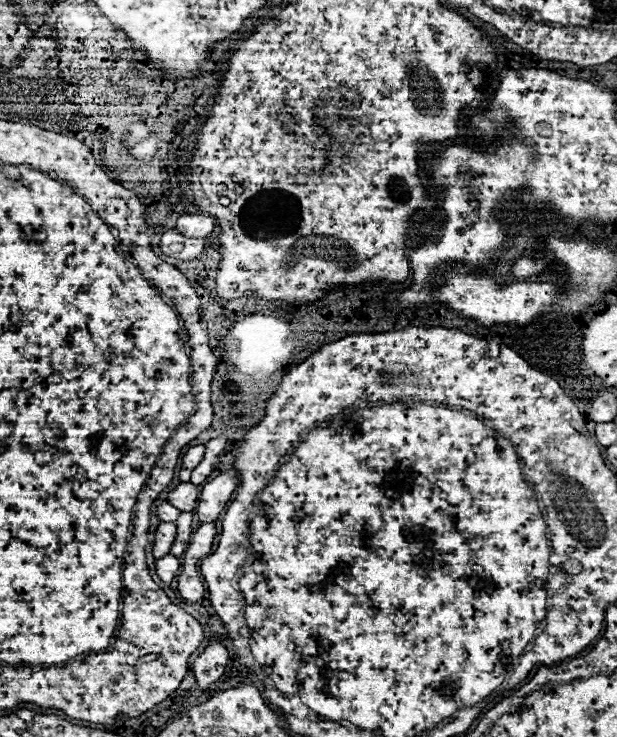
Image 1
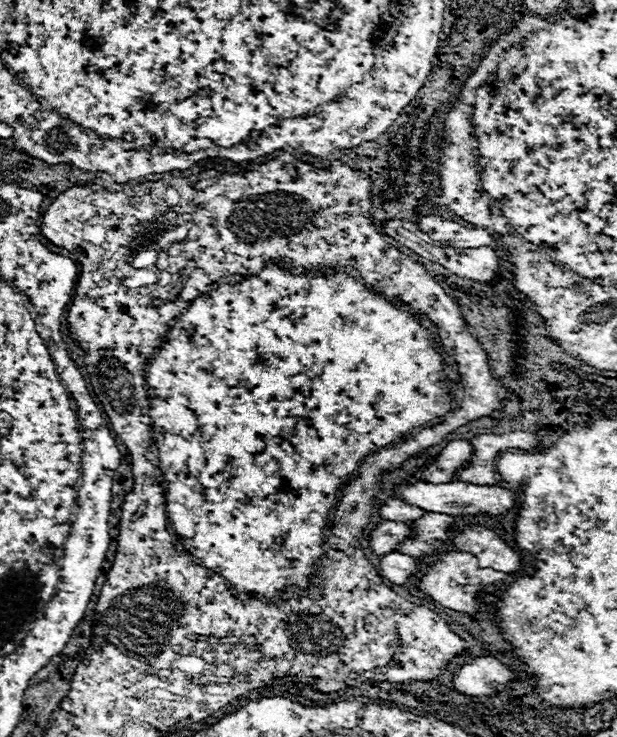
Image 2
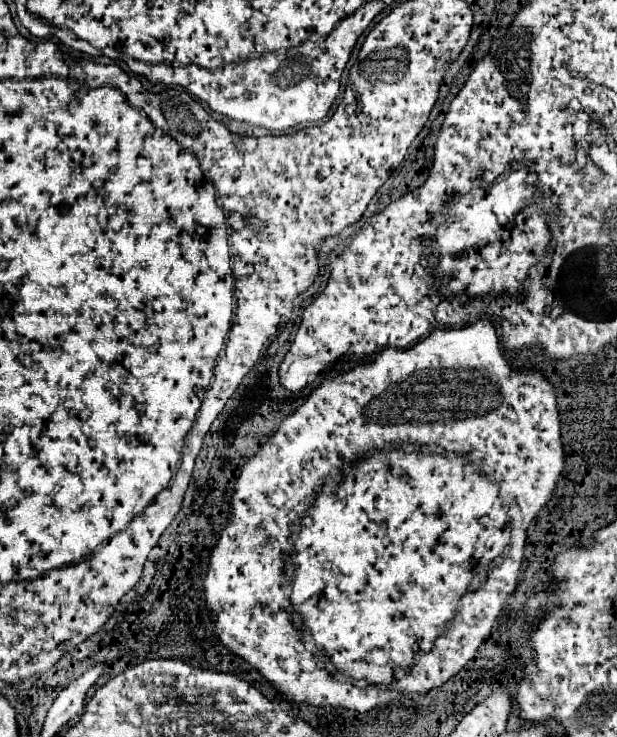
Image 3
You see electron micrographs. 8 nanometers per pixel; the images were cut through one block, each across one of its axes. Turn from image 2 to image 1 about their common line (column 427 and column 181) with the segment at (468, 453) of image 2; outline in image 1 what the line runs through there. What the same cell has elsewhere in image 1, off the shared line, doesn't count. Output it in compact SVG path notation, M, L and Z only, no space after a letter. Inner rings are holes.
M192 446L188 452L186 452L186 456L182 458L182 468L180 468L180 480L182 482L188 482L190 480L190 474L192 474L192 470L202 462L202 456L204 456L204 452L206 452L206 446Z

